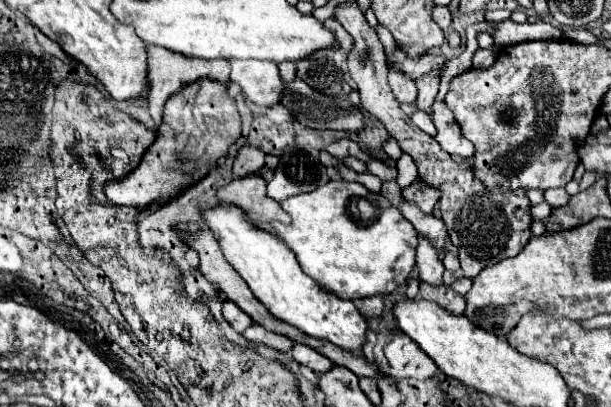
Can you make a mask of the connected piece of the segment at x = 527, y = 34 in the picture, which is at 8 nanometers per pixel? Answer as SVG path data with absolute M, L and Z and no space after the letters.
M500 21L494 23L492 39L496 47L508 47L522 41L540 41L540 39L562 39L560 29L546 21L536 23L514 23L514 21Z

